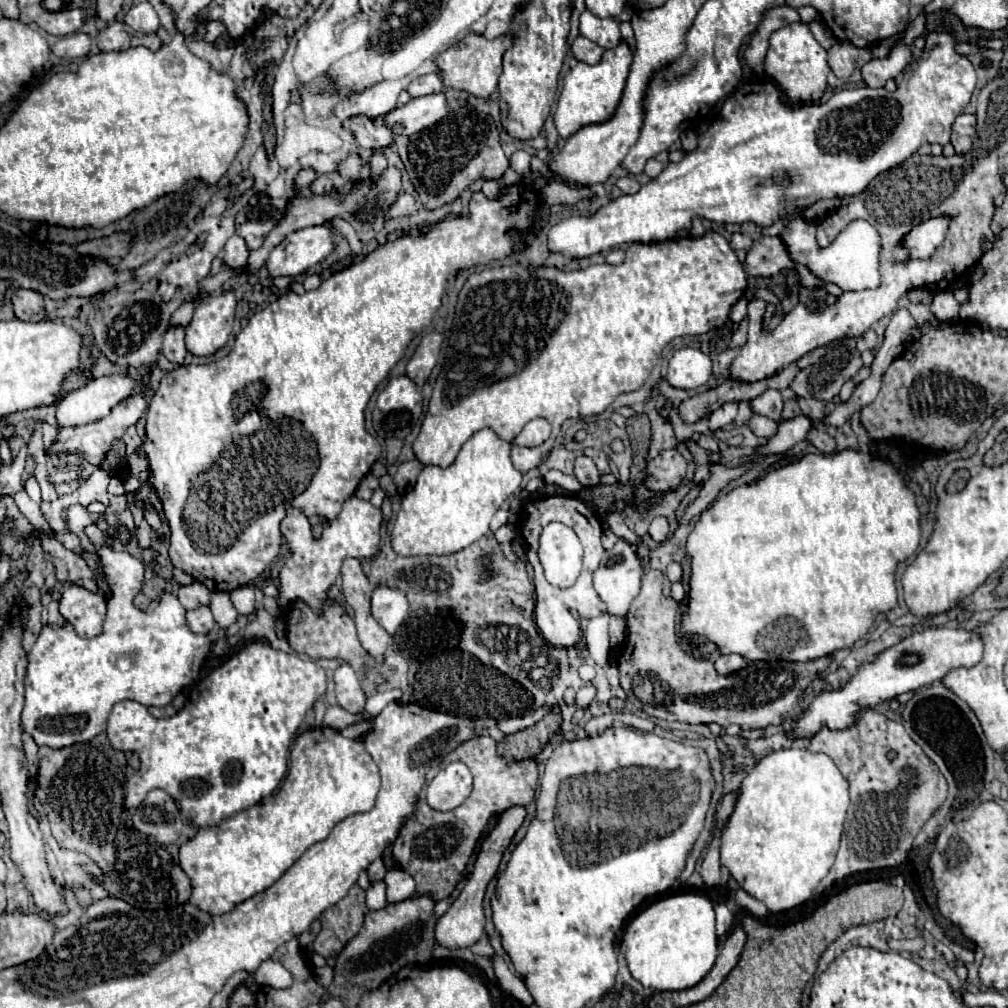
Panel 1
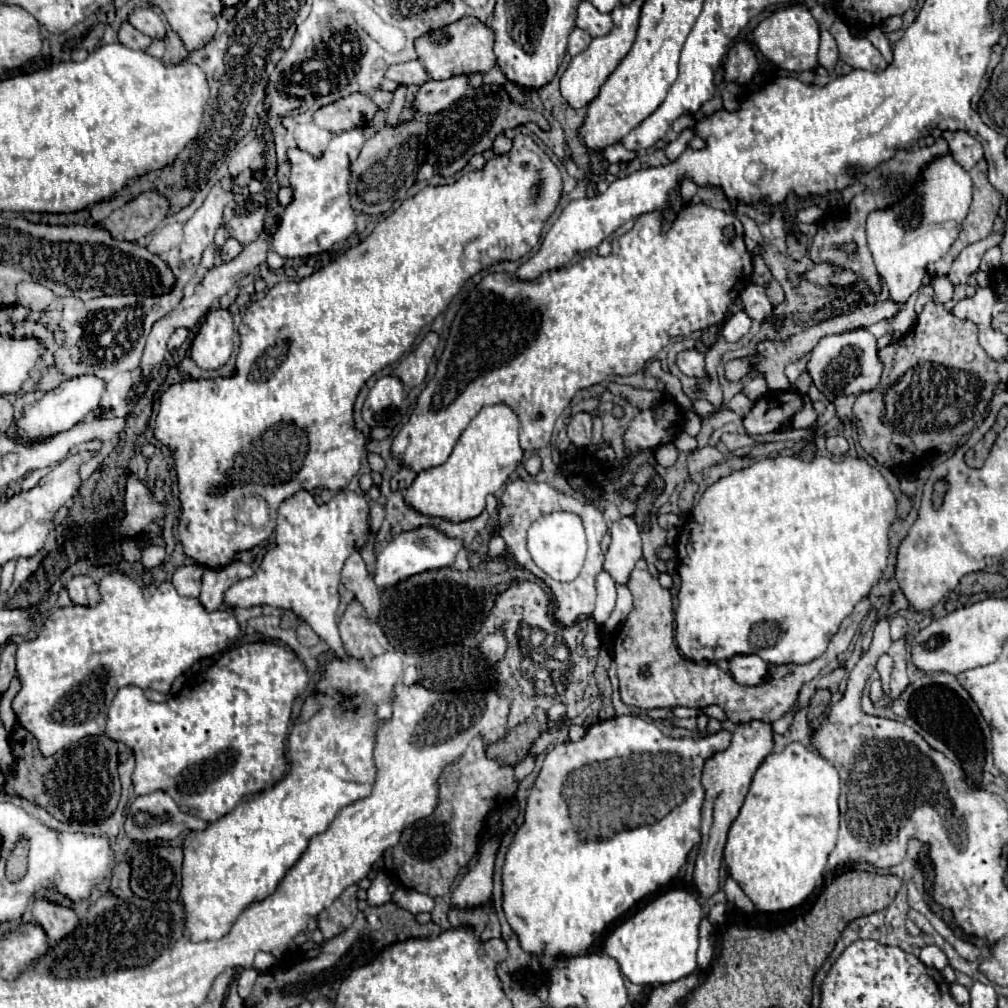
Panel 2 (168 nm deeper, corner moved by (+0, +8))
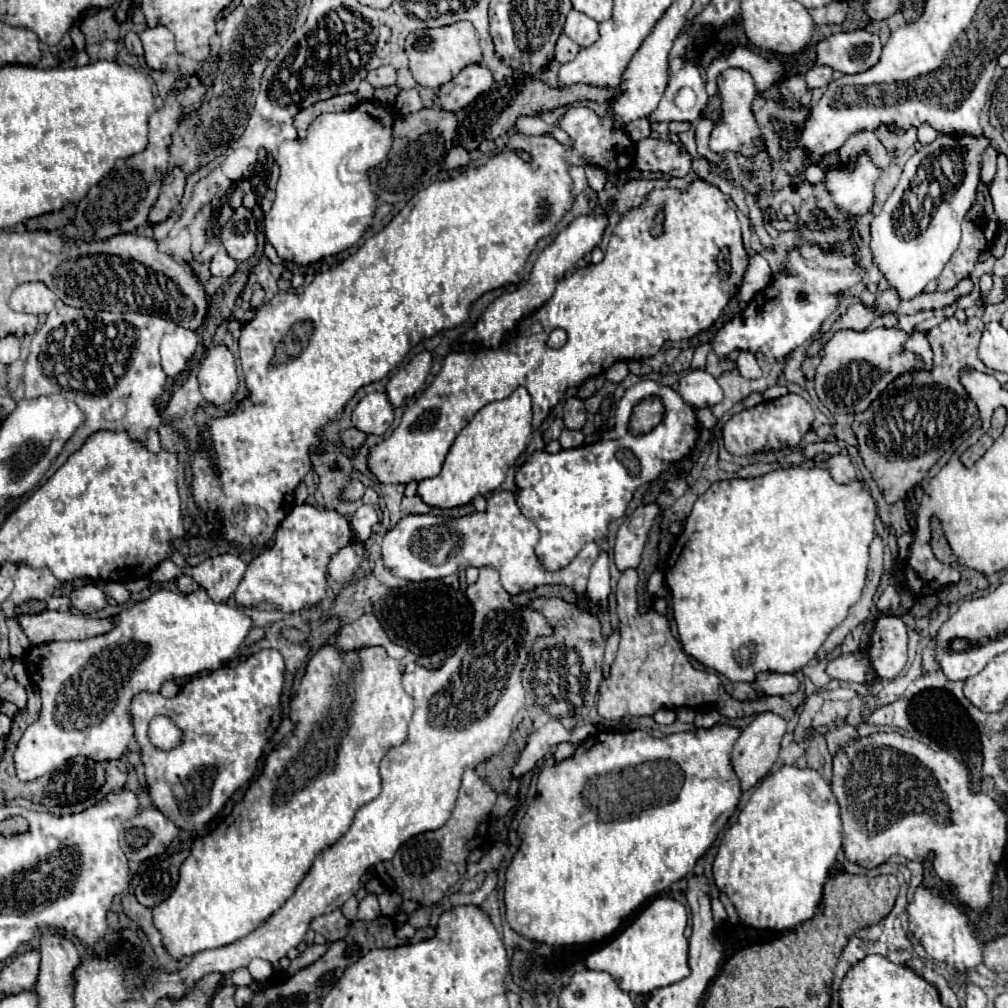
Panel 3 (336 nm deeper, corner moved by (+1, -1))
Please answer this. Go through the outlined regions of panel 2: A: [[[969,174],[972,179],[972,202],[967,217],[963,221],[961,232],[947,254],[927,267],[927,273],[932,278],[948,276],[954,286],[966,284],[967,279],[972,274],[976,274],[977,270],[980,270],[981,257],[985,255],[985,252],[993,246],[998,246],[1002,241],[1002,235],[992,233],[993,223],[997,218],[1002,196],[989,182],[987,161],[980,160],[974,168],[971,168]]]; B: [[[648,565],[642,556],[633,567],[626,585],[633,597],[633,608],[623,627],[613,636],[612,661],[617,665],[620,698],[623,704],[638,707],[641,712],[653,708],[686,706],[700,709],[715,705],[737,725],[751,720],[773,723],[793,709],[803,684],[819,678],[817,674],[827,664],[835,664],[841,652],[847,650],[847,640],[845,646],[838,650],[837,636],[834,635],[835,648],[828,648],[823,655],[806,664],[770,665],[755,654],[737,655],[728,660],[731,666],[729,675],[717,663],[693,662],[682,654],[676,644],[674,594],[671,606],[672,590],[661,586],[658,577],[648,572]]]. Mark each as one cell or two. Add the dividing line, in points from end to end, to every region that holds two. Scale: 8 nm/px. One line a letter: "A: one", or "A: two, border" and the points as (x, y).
A: two, border (991, 232), (986, 238), (967, 245), (954, 258), (947, 273), (948, 275)
B: two, border (770, 665), (769, 679), (761, 684), (741, 684), (731, 674)

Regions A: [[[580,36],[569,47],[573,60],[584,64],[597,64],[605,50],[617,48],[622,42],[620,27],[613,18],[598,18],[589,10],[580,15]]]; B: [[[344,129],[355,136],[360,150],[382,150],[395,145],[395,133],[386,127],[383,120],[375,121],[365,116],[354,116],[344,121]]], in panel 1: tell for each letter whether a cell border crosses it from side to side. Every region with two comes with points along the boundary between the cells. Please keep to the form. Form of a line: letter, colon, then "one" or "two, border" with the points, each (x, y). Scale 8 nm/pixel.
A: two, border (581, 35), (594, 41), (604, 50)
B: one

